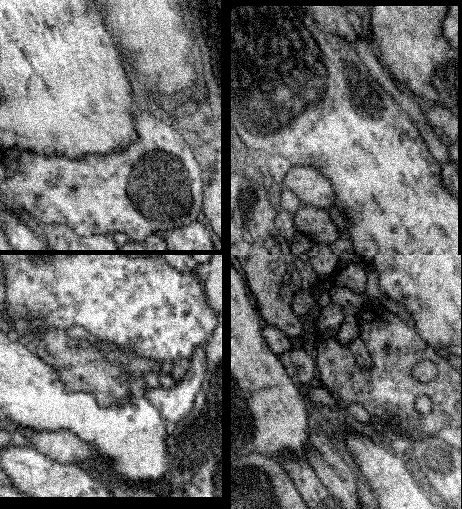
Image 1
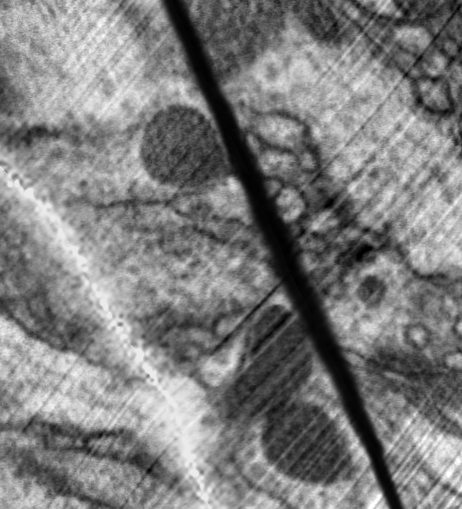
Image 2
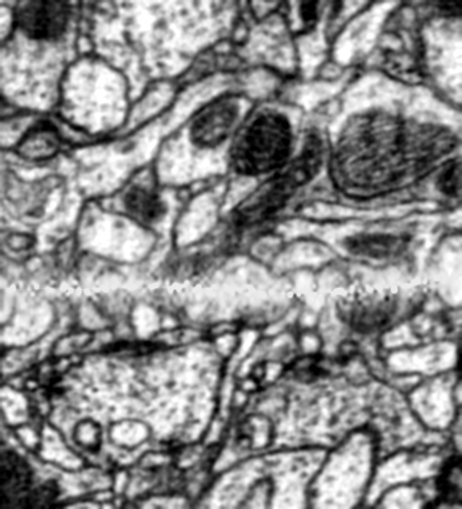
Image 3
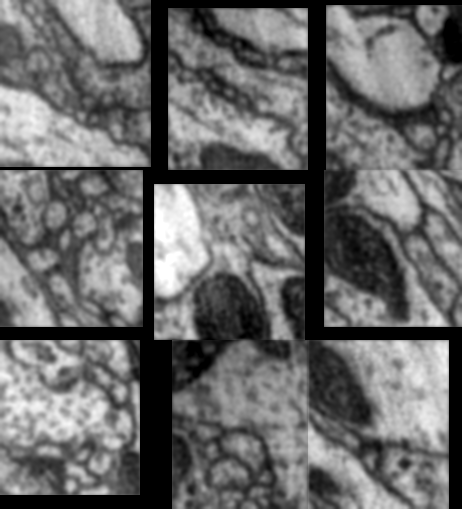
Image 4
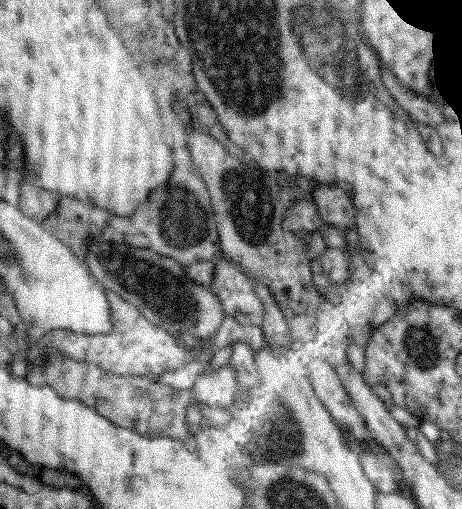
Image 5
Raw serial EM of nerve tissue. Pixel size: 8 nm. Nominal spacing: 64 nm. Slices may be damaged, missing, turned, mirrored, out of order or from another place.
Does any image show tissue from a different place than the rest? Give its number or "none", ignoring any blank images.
3

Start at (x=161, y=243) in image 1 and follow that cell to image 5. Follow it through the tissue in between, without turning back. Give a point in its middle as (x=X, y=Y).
(x=201, y=272)

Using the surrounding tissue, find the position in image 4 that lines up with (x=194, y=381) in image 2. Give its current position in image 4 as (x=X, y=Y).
(x=411, y=23)

